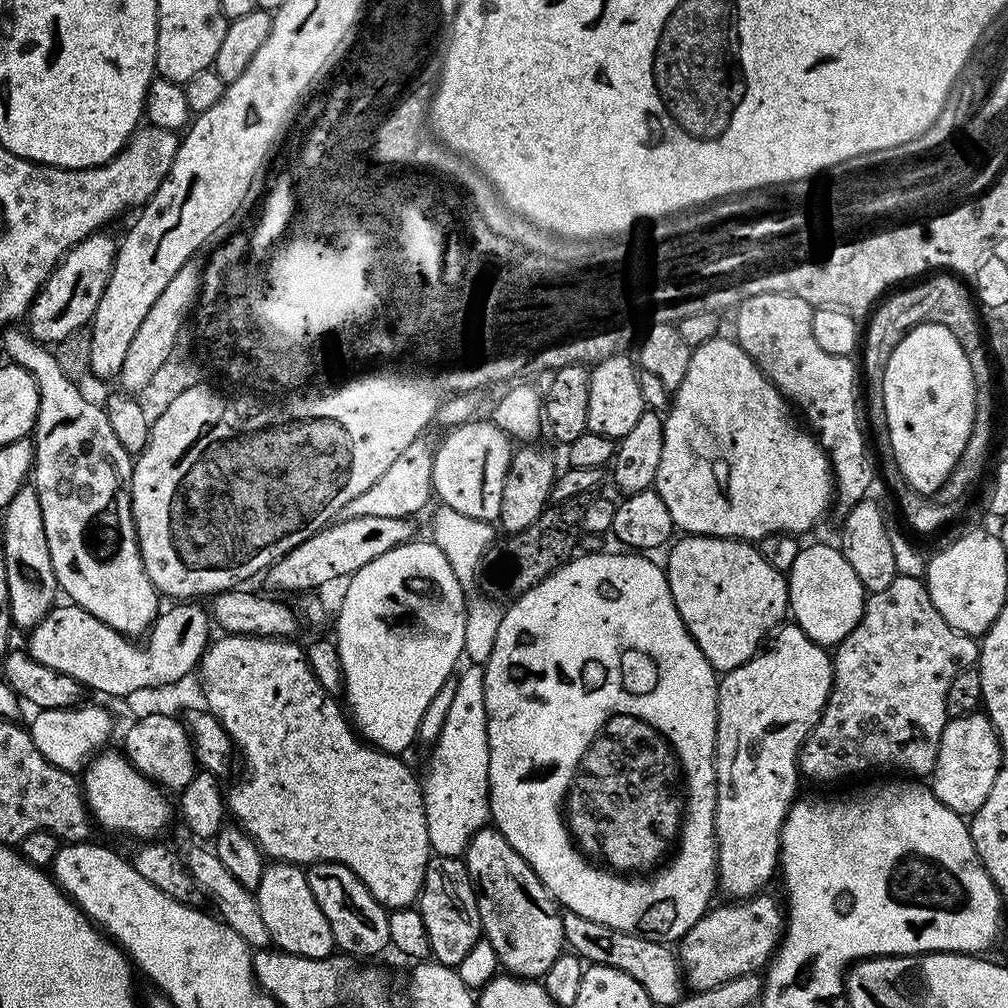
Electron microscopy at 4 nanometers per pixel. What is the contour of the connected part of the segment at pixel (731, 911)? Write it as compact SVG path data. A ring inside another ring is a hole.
M757 894L746 900L724 902L728 904L722 905L721 908L709 907L704 916L698 918L694 926L690 926L688 933L678 942L679 965L689 989L701 992L730 982L739 976L759 973L771 961L780 943L780 937L784 934L786 912L779 899L776 901L774 897L768 895Z

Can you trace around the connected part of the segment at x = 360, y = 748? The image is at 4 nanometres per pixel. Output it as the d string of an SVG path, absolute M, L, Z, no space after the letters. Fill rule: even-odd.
M221 635L221 640L213 639L205 649L198 665L198 675L204 686L208 711L215 713L221 725L229 734L233 745L244 755L244 768L248 771L248 780L240 780L226 792L226 808L231 819L252 835L254 842L260 847L265 857L276 862L311 866L320 862L334 862L354 870L354 874L364 883L366 890L374 894L374 898L386 910L411 908L420 899L422 882L426 878L426 866L434 853L430 846L430 830L426 822L424 809L424 789L418 776L415 776L399 755L382 752L365 742L354 731L349 717L336 703L332 696L319 685L313 670L308 665L305 649L288 638L269 638L267 636L233 636Z

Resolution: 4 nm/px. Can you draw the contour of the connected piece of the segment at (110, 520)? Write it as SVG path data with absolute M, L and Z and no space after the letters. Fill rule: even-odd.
M9 325L8 328L3 331L4 350L8 356L6 358L11 363L26 369L27 372L35 378L36 385L38 386L39 410L34 429L32 483L35 485L36 493L39 496L39 505L42 509L43 529L46 530L47 546L50 549L51 564L54 566L57 587L63 592L63 595L65 592L67 595L65 597L71 603L77 604L80 608L86 610L87 613L93 614L94 618L98 618L100 622L106 626L110 626L114 631L129 638L143 637L155 622L162 605L160 605L161 597L150 582L147 570L144 569L144 559L140 556L140 543L136 537L136 524L133 521L132 512L133 457L118 441L105 409L99 403L97 405L86 398L79 389L80 386L77 381L67 378L66 374L62 372L61 366L58 365L55 353L49 347L33 339L29 333L22 330L20 332L18 329L19 327L17 325Z

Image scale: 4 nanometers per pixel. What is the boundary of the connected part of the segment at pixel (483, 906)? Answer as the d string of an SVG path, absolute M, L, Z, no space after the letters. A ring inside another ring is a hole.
M495 826L480 828L478 834L474 834L474 838L469 842L462 859L468 867L472 885L476 888L483 939L488 940L493 946L499 967L505 973L521 978L543 978L566 948L562 912L548 892L548 887L541 882L538 874L534 874L534 870L524 861L522 854L518 854L518 850L514 850L514 846L506 842L506 838Z

